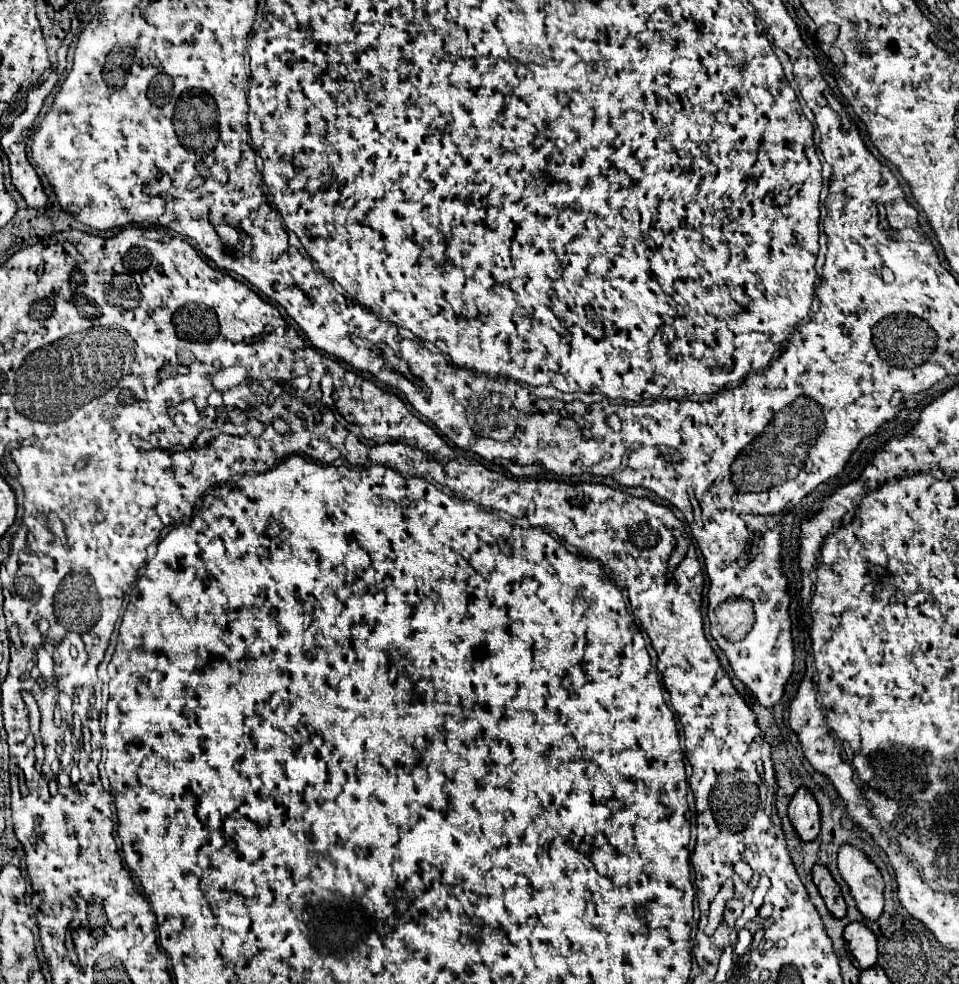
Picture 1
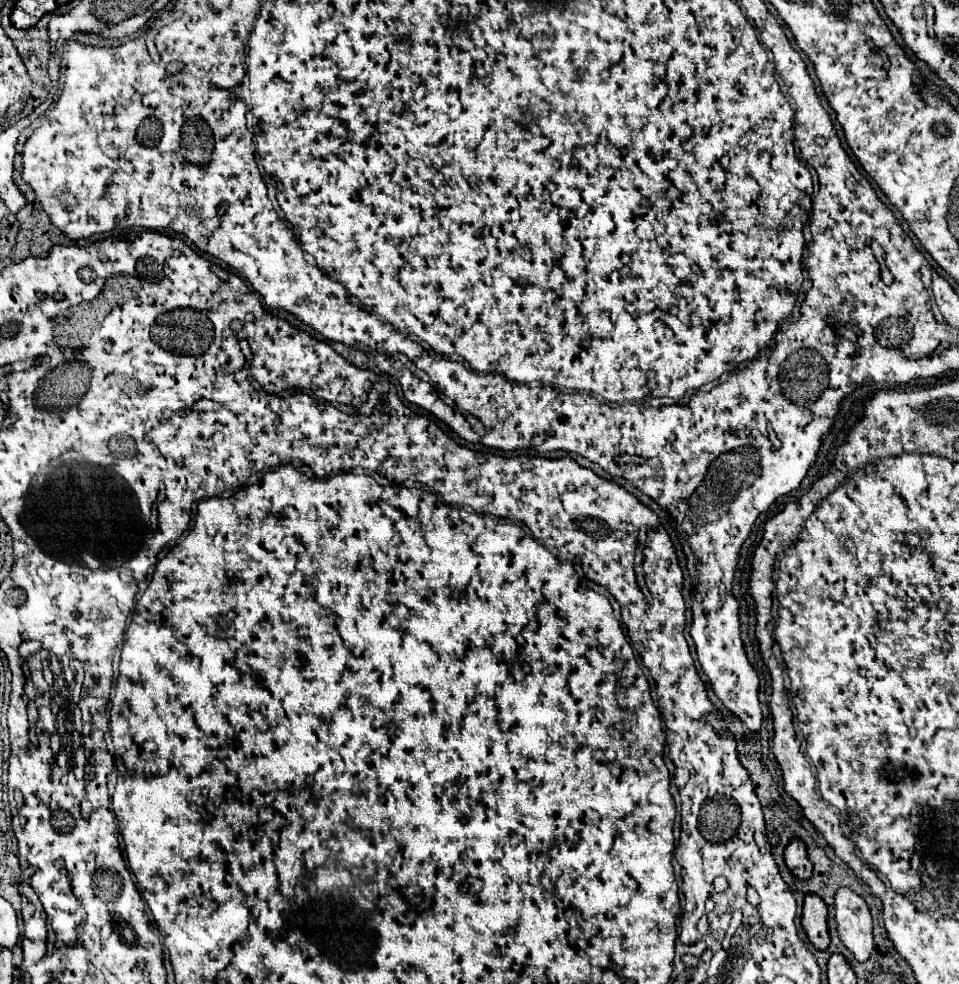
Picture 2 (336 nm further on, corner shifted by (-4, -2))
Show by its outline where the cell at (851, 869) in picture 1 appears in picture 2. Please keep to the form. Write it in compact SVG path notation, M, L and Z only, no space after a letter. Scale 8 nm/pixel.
M842 887L834 897L834 917L840 941L856 957L856 961L868 961L874 949L872 941L872 917L866 901Z

